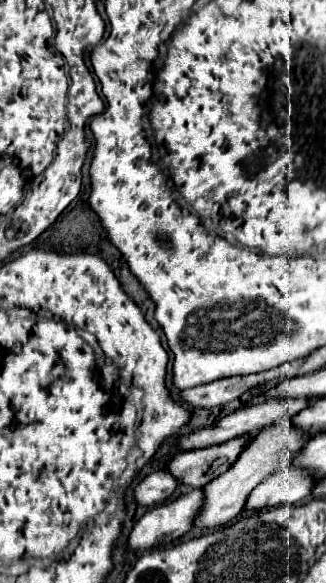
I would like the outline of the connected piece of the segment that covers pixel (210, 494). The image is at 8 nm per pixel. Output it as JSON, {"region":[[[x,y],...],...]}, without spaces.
{"region":[[[272,428],[266,430],[258,436],[258,440],[254,444],[250,444],[236,460],[236,464],[232,464],[232,468],[228,468],[228,472],[220,474],[216,480],[212,480],[210,484],[206,484],[202,488],[204,492],[204,504],[200,508],[200,512],[196,514],[194,520],[194,528],[204,530],[204,528],[220,528],[226,522],[232,522],[240,510],[242,504],[248,496],[248,492],[252,492],[252,488],[256,488],[266,476],[272,474],[272,468],[276,468],[276,460],[274,456],[280,456],[280,450],[284,452],[292,452],[292,448],[298,448],[300,444],[304,444],[304,440],[308,440],[308,436],[300,436],[300,432],[292,432],[292,428]]]}

